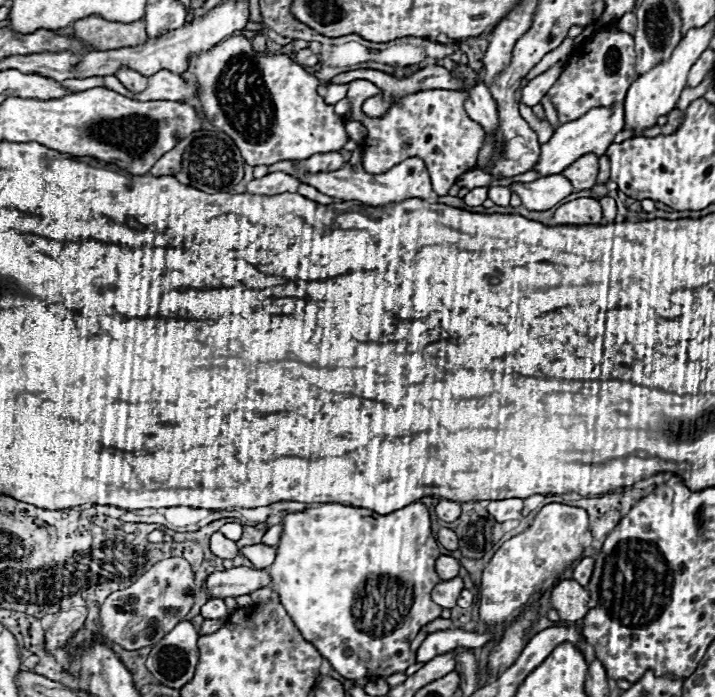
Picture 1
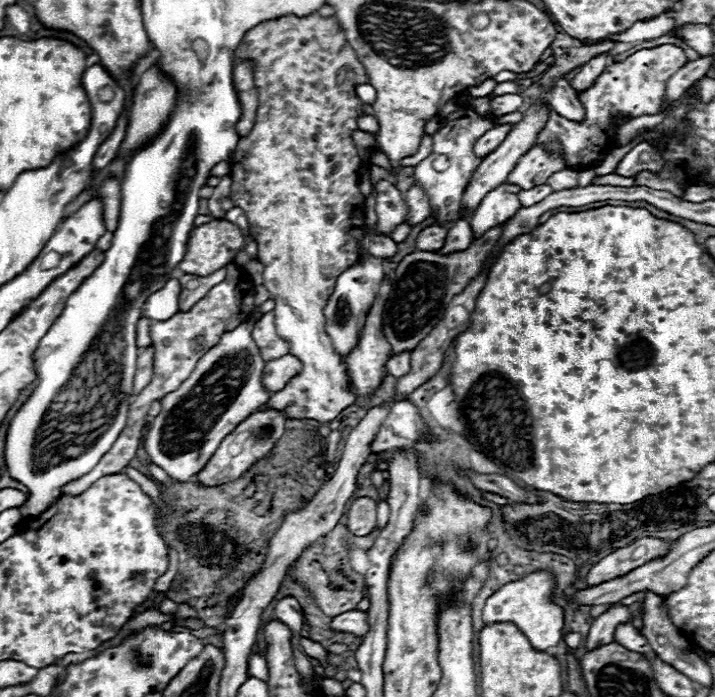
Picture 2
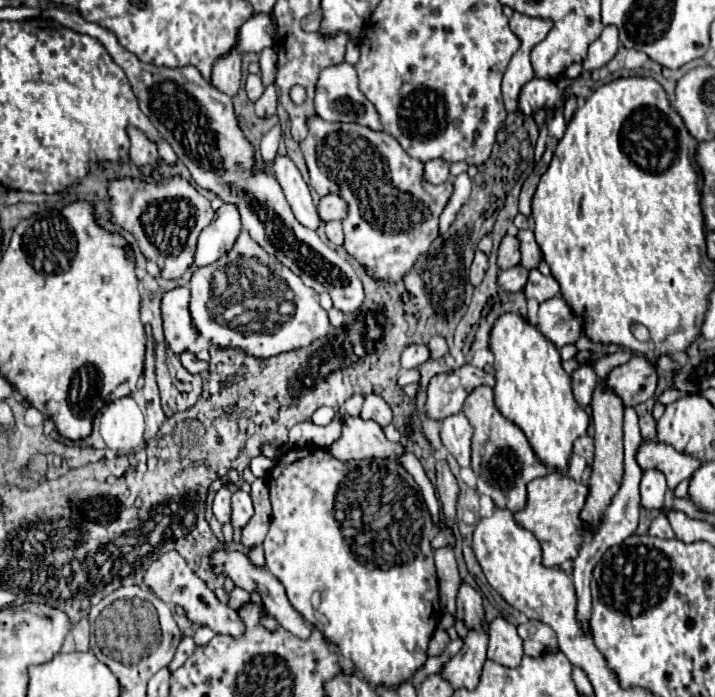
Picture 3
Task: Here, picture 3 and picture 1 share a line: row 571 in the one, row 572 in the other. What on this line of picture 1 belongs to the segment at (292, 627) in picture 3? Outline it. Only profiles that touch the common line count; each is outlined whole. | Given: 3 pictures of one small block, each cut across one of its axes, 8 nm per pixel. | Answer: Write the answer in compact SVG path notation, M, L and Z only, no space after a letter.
M230 568L224 572L212 572L204 584L202 590L208 594L208 598L236 598L242 594L252 594L258 588L264 588L270 584L268 570L256 570L256 568Z

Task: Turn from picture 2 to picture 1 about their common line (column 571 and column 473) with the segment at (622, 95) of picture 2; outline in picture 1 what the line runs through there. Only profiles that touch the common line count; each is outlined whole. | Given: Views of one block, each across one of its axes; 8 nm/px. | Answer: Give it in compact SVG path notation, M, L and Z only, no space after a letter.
M368 80L350 82L348 102L350 110L344 114L346 122L358 120L366 126L368 134L362 144L362 166L368 174L382 174L400 164L406 158L422 158L432 178L432 188L438 196L446 196L456 178L476 166L478 150L484 142L486 132L482 126L468 118L464 112L466 92L456 90L424 90L408 94L394 102L384 118L368 118L362 114L366 98L380 94L380 88Z

